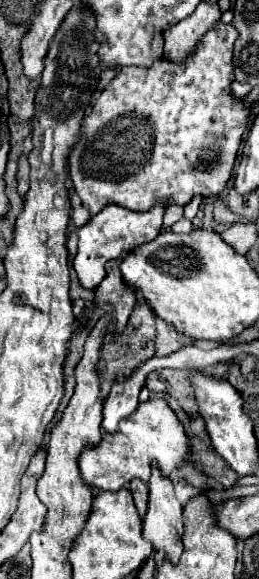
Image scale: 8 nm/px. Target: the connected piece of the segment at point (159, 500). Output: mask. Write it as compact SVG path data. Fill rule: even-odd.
M152 462L152 476L146 482L140 482L138 478L130 482L130 490L134 496L134 504L140 512L140 516L144 516L144 538L148 542L152 542L154 550L164 550L166 556L172 562L178 562L180 554L182 554L182 534L184 534L184 522L182 522L182 504L178 502L176 494L174 494L174 486L172 480L164 474L160 474L160 468L156 466L156 462ZM148 486L150 486L150 494L148 494ZM148 508L148 512L146 512Z

